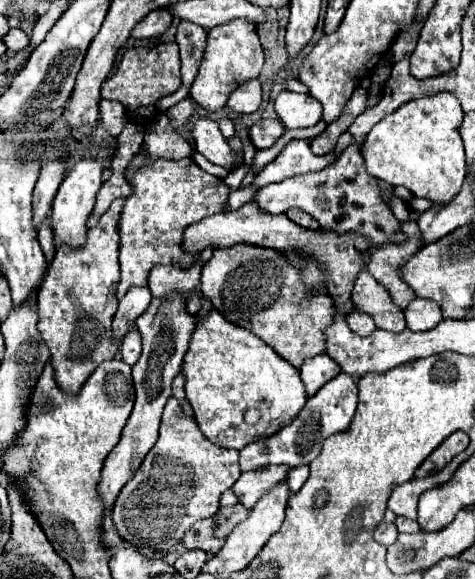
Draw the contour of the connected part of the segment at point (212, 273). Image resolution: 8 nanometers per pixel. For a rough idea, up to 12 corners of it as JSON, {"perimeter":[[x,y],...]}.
{"perimeter":[[216,249],[200,291],[294,367],[324,351],[334,301],[280,251]]}

